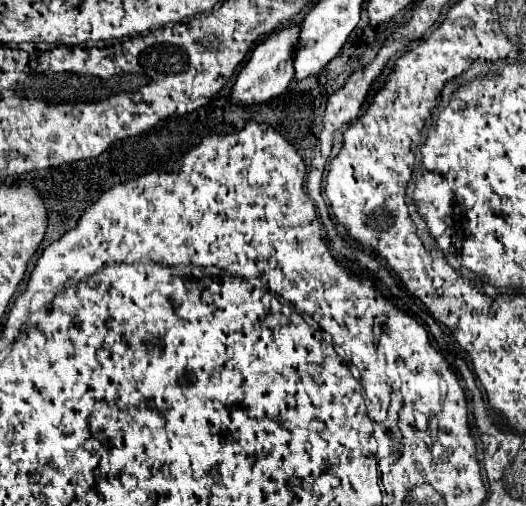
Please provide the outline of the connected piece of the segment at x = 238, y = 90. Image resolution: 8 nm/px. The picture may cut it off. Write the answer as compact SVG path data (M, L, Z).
M293 24L293 26L287 26L287 28L281 28L281 30L275 30L271 36L267 36L251 54L249 62L245 64L245 68L239 72L237 76L237 82L231 90L231 100L235 104L259 104L259 102L265 102L265 100L271 100L275 96L279 96L287 86L289 82L293 80L293 52L299 44L295 44L295 40L299 40L299 24Z

